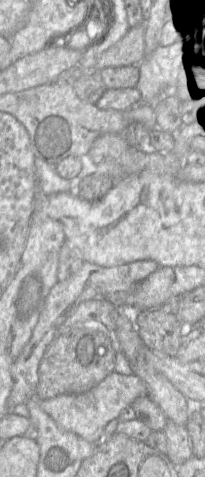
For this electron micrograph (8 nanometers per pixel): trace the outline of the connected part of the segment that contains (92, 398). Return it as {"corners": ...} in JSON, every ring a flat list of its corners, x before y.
{"corners":[[110,373,92,389,83,393,62,394,40,401,40,407,55,423,65,431,74,433,82,439,98,444,105,438,105,427,113,419,119,418,122,410,138,397,147,394,144,381,135,374]]}

